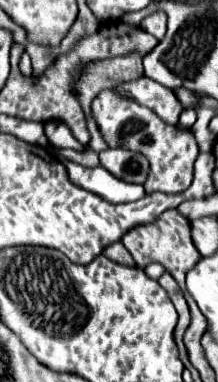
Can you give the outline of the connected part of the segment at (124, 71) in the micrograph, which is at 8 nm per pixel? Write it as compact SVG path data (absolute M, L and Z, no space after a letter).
M138 53L119 58L108 58L108 62L92 62L88 70L78 70L74 76L74 88L76 98L82 106L86 126L90 132L90 144L88 148L94 150L94 154L100 154L106 148L106 142L102 140L98 126L90 112L90 102L100 90L112 90L114 86L129 82L143 75L142 57Z

